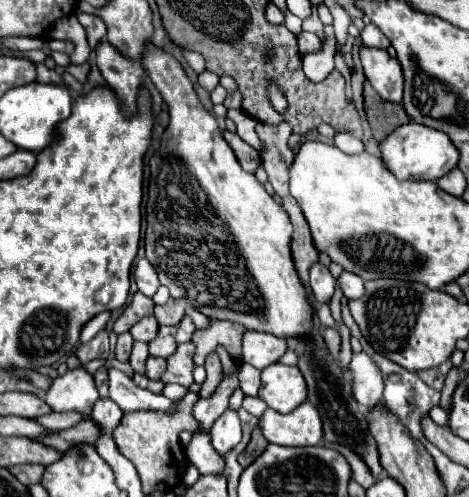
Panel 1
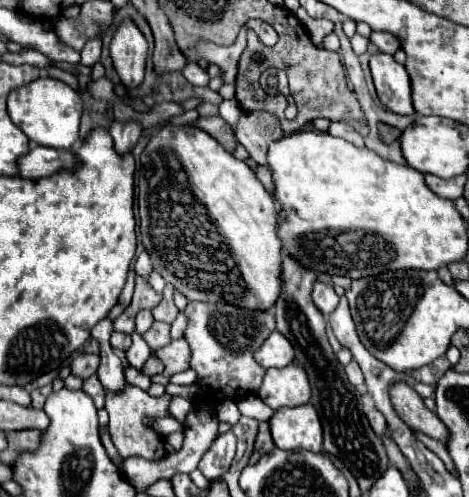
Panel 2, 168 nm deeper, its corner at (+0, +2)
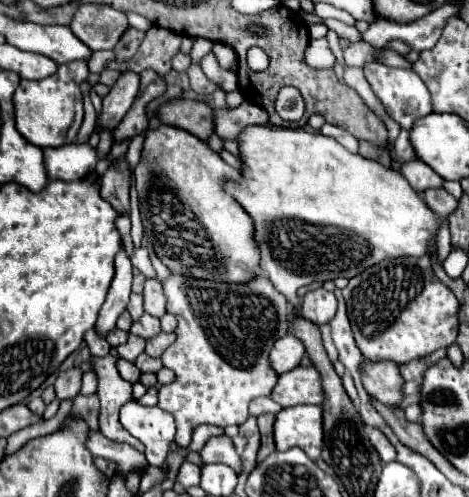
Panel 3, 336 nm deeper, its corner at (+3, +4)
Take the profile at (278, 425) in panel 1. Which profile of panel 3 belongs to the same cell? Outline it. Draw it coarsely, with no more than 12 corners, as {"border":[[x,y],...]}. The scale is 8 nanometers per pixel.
{"border":[[321,406],[283,408],[277,450],[297,446],[311,460],[323,450]]}

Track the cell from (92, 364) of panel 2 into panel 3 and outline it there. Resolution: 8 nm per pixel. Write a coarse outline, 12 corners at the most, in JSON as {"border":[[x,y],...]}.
{"border":[[79,368],[61,372],[55,380],[59,402],[81,390]]}

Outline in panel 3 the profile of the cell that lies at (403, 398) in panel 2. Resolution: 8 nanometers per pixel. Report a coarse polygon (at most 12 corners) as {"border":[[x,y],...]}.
{"border":[[395,362],[359,366],[361,382],[379,402],[399,408],[403,378]]}

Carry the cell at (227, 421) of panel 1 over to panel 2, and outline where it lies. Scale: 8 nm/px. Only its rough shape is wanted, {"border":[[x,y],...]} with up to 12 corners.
{"border":[[218,434],[198,470],[208,480],[222,478],[236,452],[236,436]]}

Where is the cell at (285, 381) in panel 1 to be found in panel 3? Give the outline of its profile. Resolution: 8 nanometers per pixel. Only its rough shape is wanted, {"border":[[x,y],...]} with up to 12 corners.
{"border":[[299,366],[279,376],[281,406],[323,404],[321,374]]}

